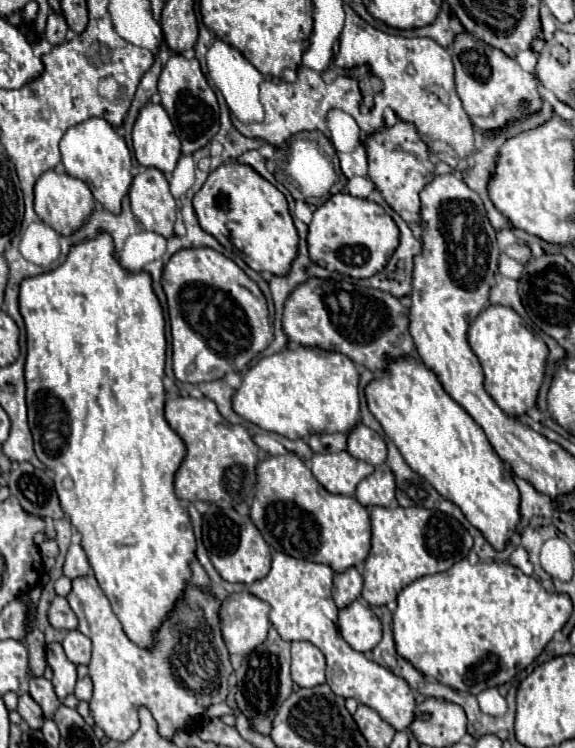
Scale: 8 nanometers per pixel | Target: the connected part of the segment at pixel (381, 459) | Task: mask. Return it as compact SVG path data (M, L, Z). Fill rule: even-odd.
M357 424L349 432L349 444L347 452L363 462L369 462L373 466L383 466L387 460L387 446L385 440L365 424Z

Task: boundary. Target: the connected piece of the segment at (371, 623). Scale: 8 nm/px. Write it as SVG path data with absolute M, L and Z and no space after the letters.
M359 600L339 612L339 630L357 652L371 652L381 640L381 622L369 606Z

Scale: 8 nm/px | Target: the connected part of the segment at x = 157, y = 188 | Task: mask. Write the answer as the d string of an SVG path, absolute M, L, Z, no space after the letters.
M157 168L141 170L129 190L131 210L145 230L161 234L163 238L175 236L177 200L173 198L167 178Z

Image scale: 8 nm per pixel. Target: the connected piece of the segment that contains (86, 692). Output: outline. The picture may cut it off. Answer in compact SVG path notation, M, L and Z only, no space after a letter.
M85 676L83 680L77 682L77 686L75 686L75 696L77 696L79 700L89 700L89 698L91 698L91 692L93 692L93 682L91 682L89 676Z

